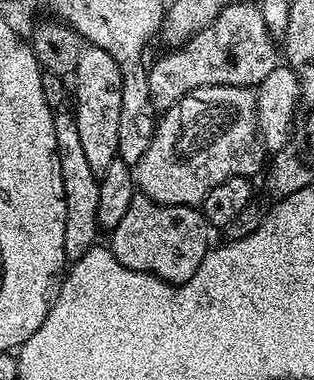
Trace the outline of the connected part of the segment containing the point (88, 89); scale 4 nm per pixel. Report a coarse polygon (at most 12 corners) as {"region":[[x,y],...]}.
{"region":[[84,47],[73,115],[85,159],[102,174],[119,156],[123,75]]}

